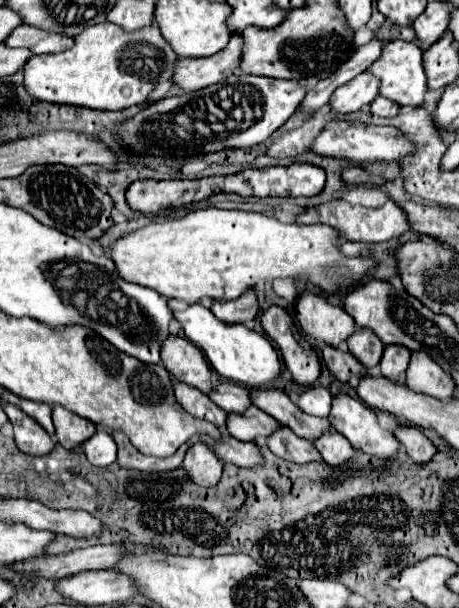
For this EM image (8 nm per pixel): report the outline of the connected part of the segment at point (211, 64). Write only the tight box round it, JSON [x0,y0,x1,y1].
[172,34,242,92]

